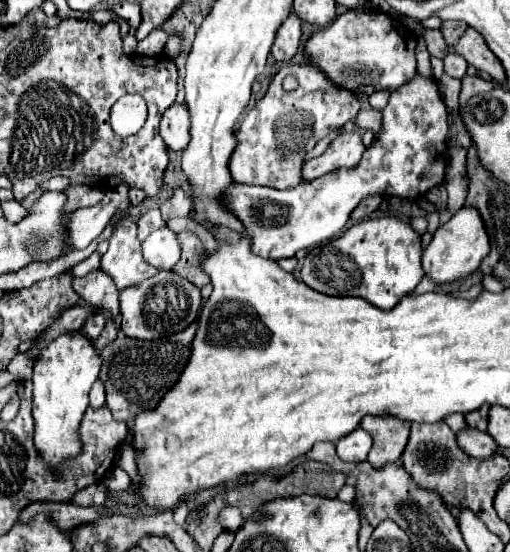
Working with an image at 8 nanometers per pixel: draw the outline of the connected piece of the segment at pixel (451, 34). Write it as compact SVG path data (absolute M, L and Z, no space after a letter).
M444 21L440 27L440 31L442 31L442 35L450 47L454 47L458 43L458 39L466 33L466 29L468 29L468 25L458 23L458 21Z

